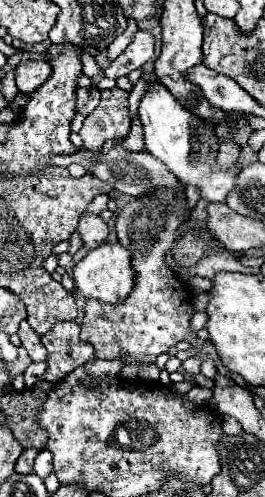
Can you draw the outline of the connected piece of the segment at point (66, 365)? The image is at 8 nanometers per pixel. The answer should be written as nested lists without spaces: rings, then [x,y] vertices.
[[[57,323],[45,337],[41,337],[47,349],[47,371],[45,381],[61,381],[73,369],[81,367],[85,361],[95,359],[93,345],[79,339],[79,325],[71,323]]]

